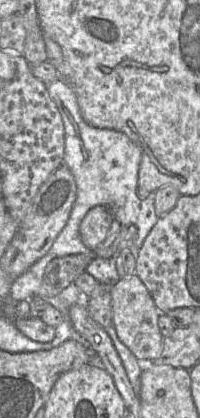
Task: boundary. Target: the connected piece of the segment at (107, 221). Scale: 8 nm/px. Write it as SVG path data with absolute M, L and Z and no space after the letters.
M102 205L91 208L81 221L79 232L84 245L92 251L104 242L112 223L113 216Z

